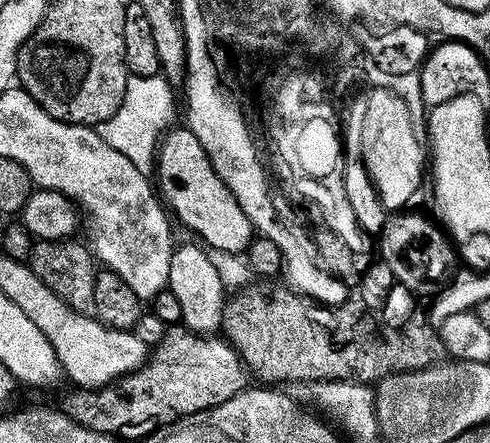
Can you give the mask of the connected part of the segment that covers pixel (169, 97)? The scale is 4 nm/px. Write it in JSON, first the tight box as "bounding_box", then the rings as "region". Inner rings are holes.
{"bounding_box":[98,74,175,176],"region":[[[160,74],[148,77],[129,75],[126,96],[118,112],[114,112],[110,120],[101,122],[98,127],[100,138],[106,140],[110,148],[122,152],[122,156],[126,156],[145,176],[153,171],[155,152],[163,132],[175,123],[174,94],[169,85],[171,85],[169,79]]]}

